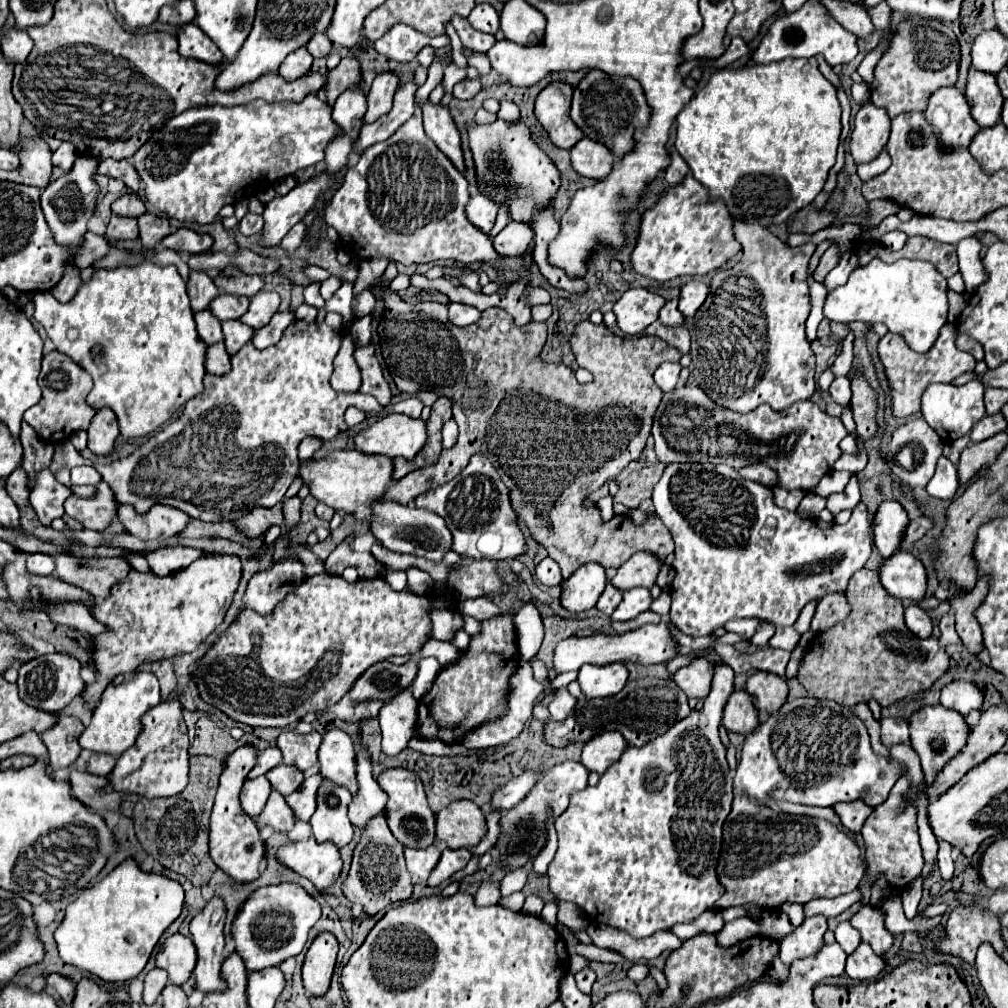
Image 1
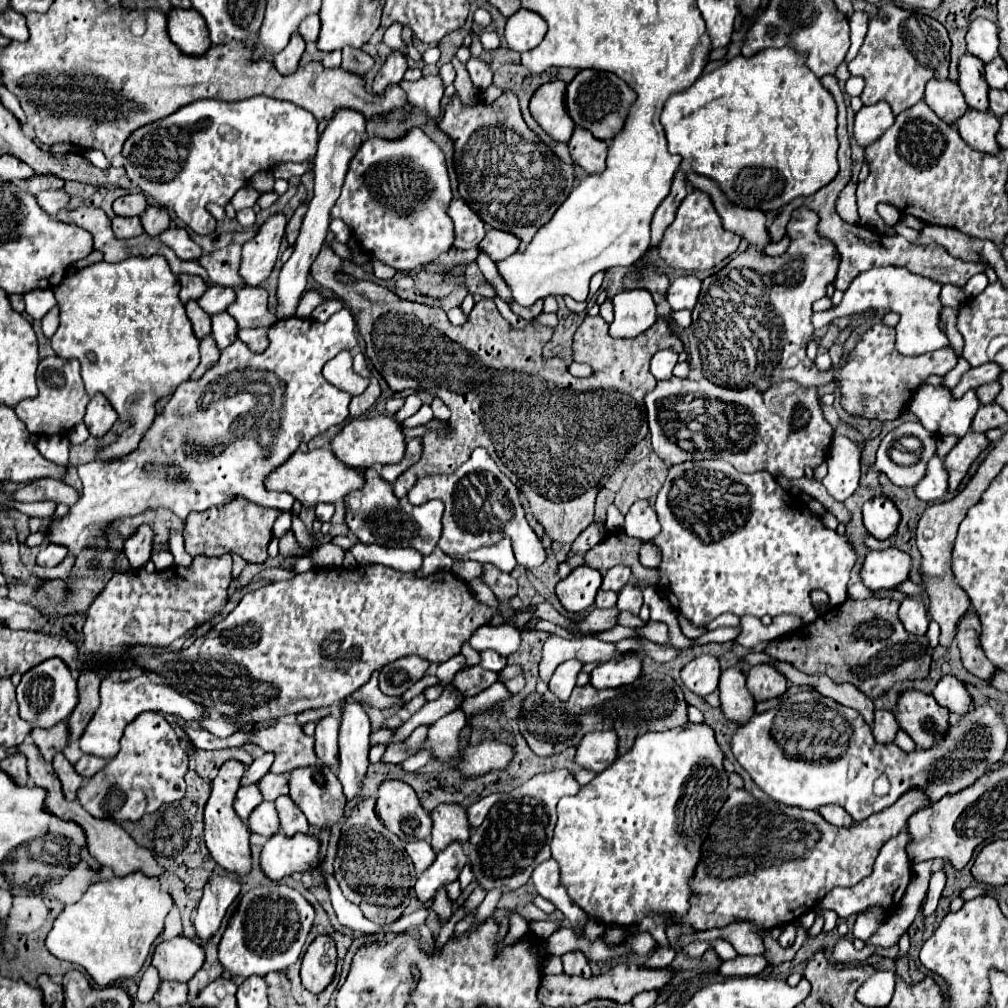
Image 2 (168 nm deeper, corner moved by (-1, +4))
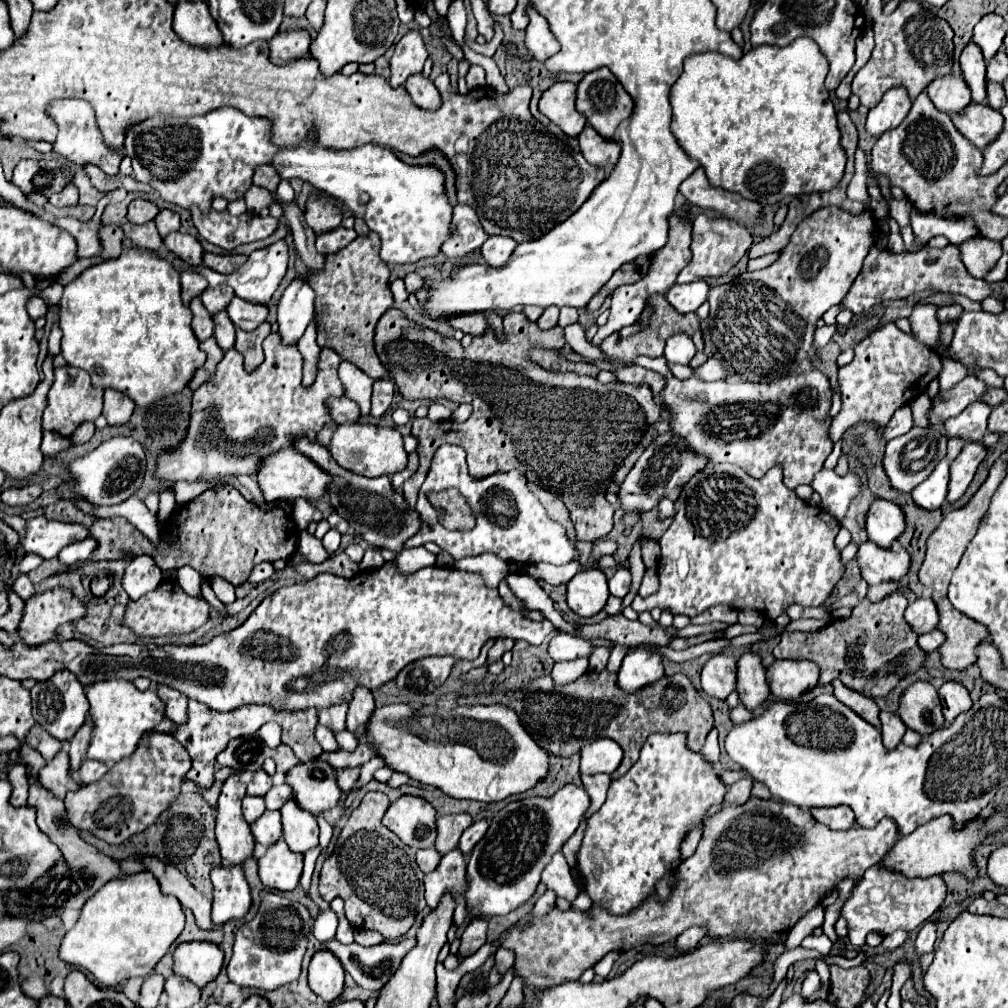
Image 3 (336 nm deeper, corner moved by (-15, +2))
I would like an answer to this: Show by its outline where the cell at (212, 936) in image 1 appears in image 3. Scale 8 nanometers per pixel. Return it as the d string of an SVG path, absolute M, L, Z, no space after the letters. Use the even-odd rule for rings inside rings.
M218 866L210 878L214 884L212 924L224 926L228 920L244 918L252 906L252 896L242 866Z

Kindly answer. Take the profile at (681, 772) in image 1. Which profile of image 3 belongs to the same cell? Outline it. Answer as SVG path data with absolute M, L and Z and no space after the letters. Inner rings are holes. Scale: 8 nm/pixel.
M652 734L642 746L638 762L618 780L612 780L608 798L598 812L586 818L582 844L576 852L574 870L584 882L584 892L592 904L606 908L612 914L628 914L644 900L656 894L656 882L666 880L670 888L676 886L676 866L682 862L680 846L684 838L706 824L708 808L722 806L728 786L720 780L712 762L702 752L688 748L686 734Z

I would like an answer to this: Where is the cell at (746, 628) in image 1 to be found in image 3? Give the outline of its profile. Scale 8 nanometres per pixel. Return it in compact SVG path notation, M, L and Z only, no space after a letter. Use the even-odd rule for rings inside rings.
M712 606L708 612L702 612L700 616L692 618L692 624L710 624L710 622L724 622L724 624L736 624L738 612L728 606Z

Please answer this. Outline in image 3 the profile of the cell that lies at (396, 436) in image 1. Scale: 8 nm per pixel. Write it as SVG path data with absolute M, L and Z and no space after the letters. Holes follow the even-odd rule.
M346 422L340 424L332 436L332 442L328 446L332 452L332 458L358 474L364 476L382 476L382 474L396 474L406 468L408 454L404 450L404 438L396 428L386 426L374 426L374 424L360 424L360 422Z

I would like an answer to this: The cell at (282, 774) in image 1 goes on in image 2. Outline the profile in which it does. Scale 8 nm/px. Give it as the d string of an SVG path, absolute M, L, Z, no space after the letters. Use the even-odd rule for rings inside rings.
M268 772L266 778L262 778L258 782L260 786L260 794L264 800L270 800L274 802L278 796L284 796L288 794L288 786L286 786L286 774L272 774Z

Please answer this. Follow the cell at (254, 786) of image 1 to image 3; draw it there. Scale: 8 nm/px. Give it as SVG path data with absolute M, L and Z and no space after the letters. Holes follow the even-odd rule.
M244 796L244 800L242 800L242 812L244 812L244 818L252 824L254 820L258 820L266 812L264 800L260 796Z

